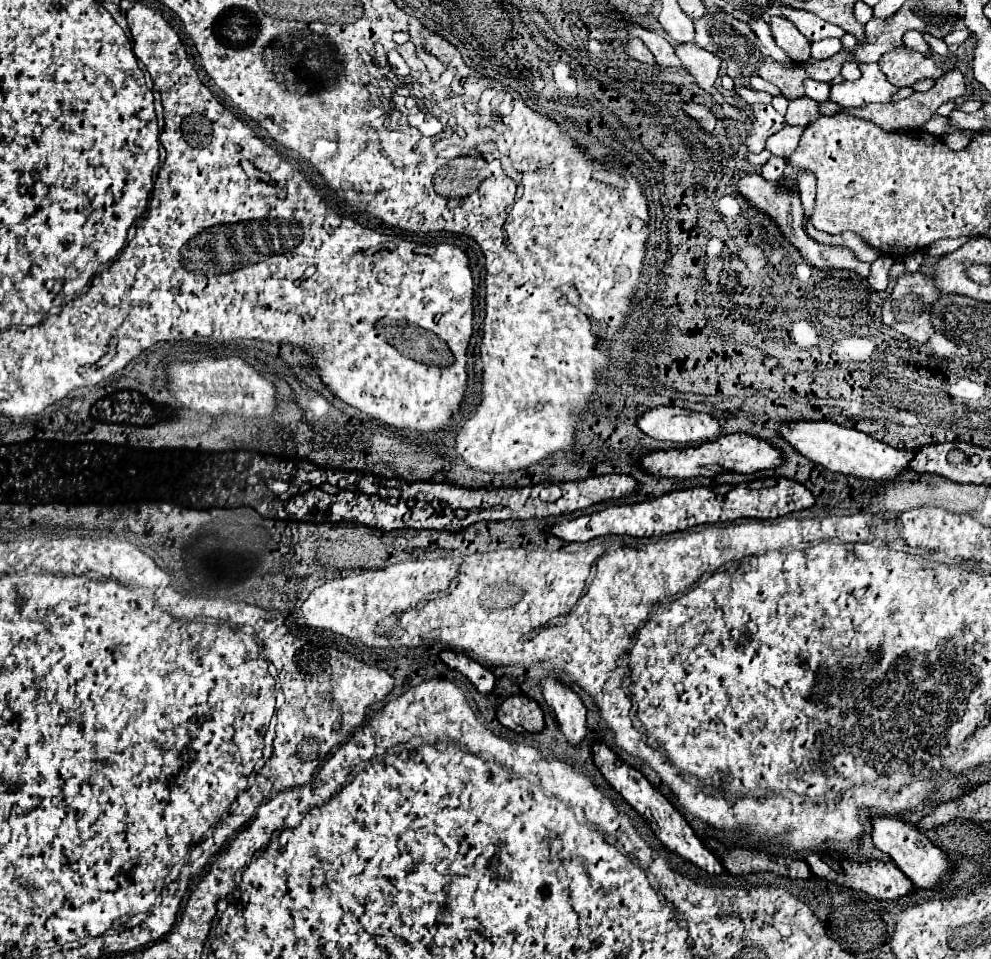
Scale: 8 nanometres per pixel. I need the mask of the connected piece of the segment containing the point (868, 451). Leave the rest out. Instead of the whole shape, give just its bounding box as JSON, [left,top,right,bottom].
[781,421,917,483]

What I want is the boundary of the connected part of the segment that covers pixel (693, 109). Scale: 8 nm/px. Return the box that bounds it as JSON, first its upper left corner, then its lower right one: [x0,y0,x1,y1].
[683,103,715,133]

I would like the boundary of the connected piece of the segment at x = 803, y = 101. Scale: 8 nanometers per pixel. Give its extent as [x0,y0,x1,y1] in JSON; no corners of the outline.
[785,97,823,127]

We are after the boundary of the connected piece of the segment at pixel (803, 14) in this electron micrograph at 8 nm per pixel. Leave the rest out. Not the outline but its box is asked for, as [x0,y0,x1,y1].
[780,7,845,41]

